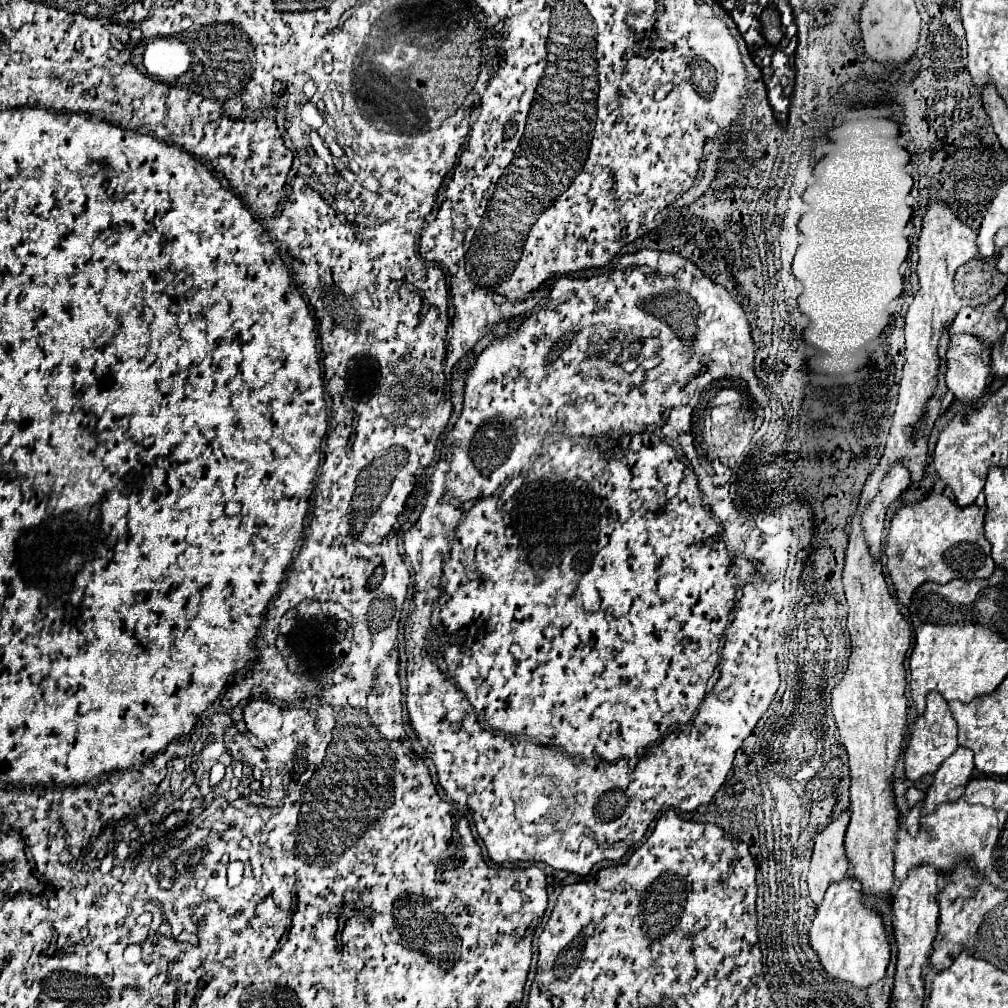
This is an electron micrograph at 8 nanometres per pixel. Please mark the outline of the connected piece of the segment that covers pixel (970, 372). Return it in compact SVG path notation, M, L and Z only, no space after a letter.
M954 336L946 352L946 386L956 402L974 404L990 376L990 348L974 336Z

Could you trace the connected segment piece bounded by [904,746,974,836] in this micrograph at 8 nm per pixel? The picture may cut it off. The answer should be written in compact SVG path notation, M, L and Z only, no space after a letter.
M958 748L950 758L944 760L944 764L934 774L934 782L922 802L918 802L910 814L906 816L906 828L910 834L918 834L920 830L920 818L926 816L926 812L934 812L944 802L954 802L964 794L964 788L974 772L974 760L972 752L966 748Z

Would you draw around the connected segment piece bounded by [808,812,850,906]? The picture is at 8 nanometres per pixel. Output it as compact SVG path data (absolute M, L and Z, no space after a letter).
M844 812L816 836L814 854L808 872L810 898L816 906L822 904L828 884L840 882L846 876L848 858L844 854L844 834L848 822L850 822L850 812Z

